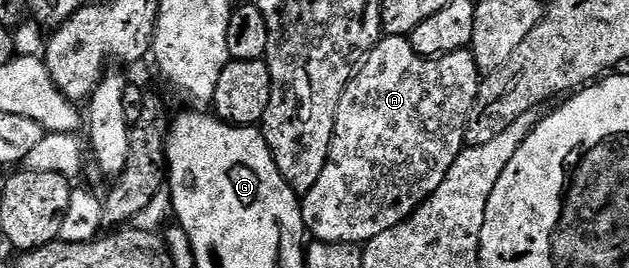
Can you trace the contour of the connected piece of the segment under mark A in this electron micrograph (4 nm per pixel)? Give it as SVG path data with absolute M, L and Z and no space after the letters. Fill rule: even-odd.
M388 35L381 38L380 42L372 48L370 54L365 58L357 69L355 75L344 86L342 97L338 101L338 113L334 117L334 133L332 144L326 165L322 169L322 177L302 196L302 217L304 218L304 230L313 240L322 243L369 243L378 233L386 233L386 229L394 229L398 224L405 223L418 208L430 198L446 181L446 173L450 173L450 165L458 161L458 157L464 152L464 130L468 124L470 109L474 109L474 101L480 92L482 76L476 59L471 50L465 49L455 51L449 55L442 55L435 59L427 59L425 55L414 53L411 42L402 35Z

